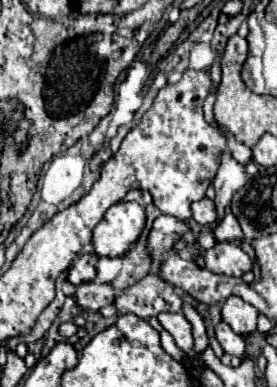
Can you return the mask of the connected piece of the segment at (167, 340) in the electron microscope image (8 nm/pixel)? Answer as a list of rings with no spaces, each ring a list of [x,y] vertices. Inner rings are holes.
[[[161,330],[159,334],[161,334],[161,346],[163,346],[163,350],[165,350],[165,352],[169,352],[171,356],[175,356],[175,360],[183,360],[183,358],[185,358],[185,354],[183,354],[183,350],[181,350],[181,348],[177,348],[177,344],[175,344],[173,336],[171,336],[167,330]]]

